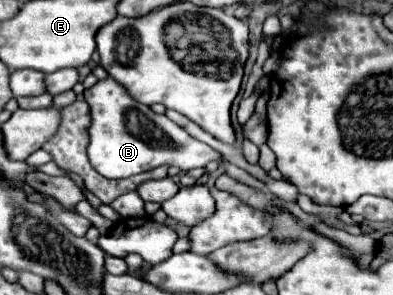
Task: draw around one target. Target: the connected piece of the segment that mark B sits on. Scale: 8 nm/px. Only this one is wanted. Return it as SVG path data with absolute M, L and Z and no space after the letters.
M107 77L85 89L85 101L91 107L89 127L89 161L95 171L111 179L125 179L143 173L157 165L177 165L183 171L205 167L209 161L221 161L221 153L193 139L185 129L173 123L167 115L157 115L151 107L133 101L121 83Z

